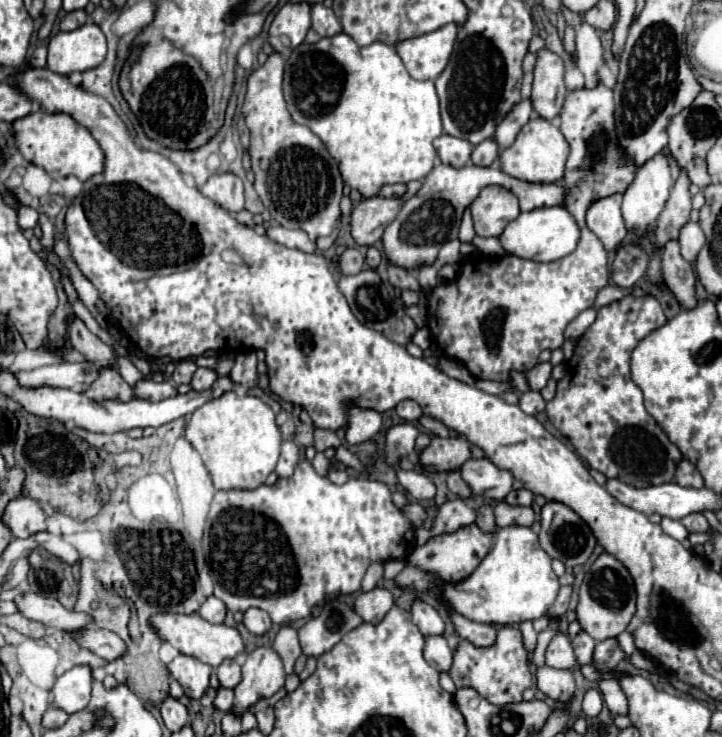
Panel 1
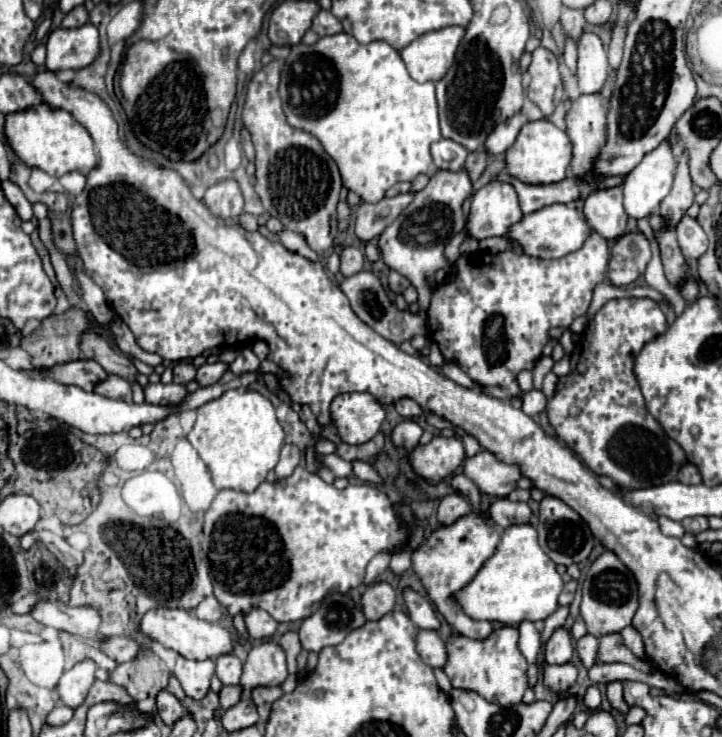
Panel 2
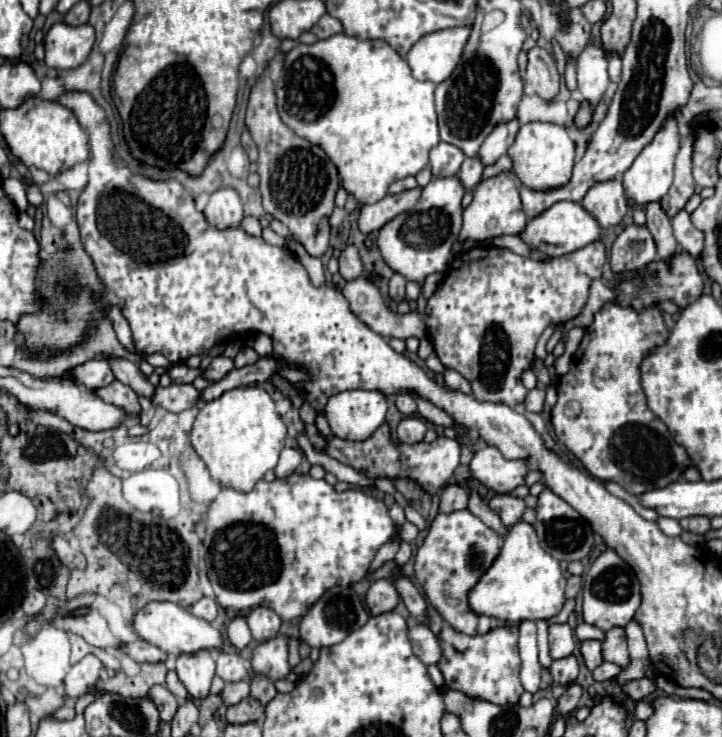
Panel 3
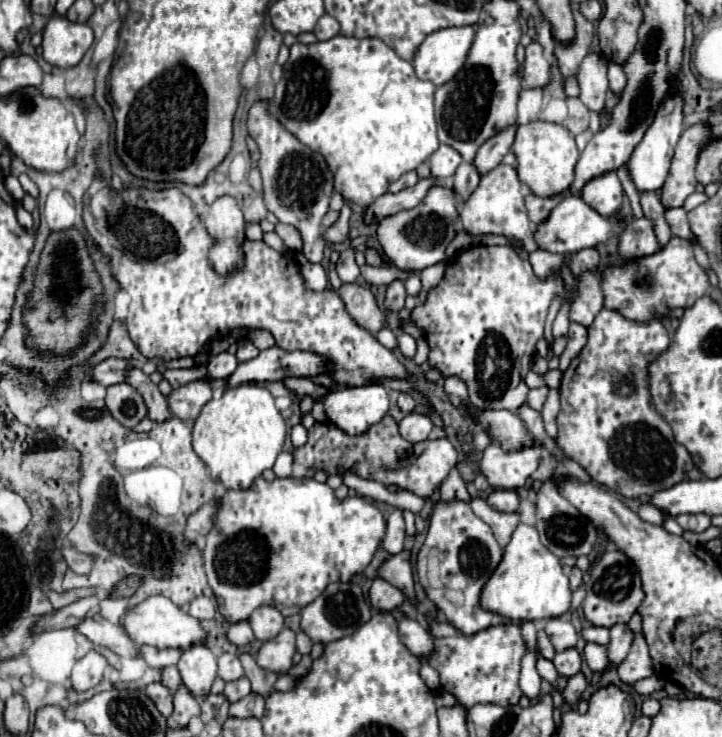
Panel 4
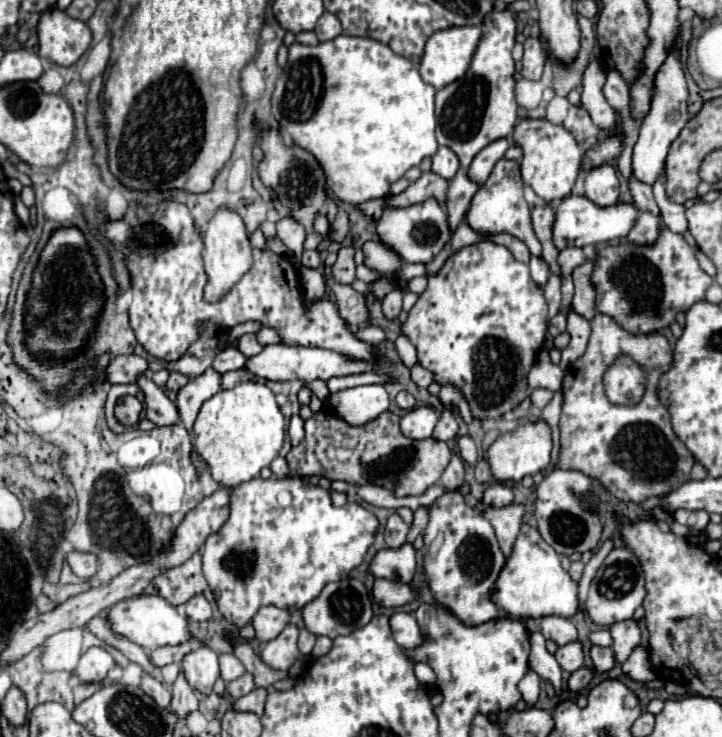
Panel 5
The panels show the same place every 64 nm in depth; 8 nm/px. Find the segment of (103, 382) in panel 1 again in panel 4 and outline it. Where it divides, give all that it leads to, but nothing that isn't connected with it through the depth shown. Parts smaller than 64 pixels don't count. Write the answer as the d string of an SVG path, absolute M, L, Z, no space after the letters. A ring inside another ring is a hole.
M114 384L114 386L108 386L108 394L106 394L106 408L108 412L112 414L112 418L120 424L124 424L126 428L134 428L144 416L146 416L146 406L144 406L144 400L142 396L136 392L136 388L132 388L130 384ZM126 402L136 402L138 406L138 412L134 418L126 418L122 412L120 412L120 406L126 404Z

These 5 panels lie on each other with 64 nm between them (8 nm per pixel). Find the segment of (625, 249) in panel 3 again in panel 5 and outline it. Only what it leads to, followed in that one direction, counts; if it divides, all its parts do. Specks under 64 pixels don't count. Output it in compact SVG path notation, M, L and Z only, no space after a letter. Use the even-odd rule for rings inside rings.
M642 212L636 226L630 230L630 234L626 236L626 240L630 242L638 242L638 244L652 244L656 242L658 236L658 226L660 226L660 214L652 216L652 212Z

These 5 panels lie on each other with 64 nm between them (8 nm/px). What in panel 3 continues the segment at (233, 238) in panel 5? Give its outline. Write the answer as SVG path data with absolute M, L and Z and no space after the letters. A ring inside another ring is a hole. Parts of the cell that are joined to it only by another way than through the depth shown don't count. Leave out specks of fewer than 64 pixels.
M228 188L214 192L204 210L204 216L214 228L238 228L244 218L240 196Z

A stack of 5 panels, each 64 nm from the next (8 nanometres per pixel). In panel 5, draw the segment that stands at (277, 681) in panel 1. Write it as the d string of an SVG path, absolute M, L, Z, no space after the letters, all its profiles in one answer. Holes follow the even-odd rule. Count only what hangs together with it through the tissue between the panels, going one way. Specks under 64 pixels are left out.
M288 624L274 640L264 644L260 658L276 670L288 670L300 658L296 642L298 642L298 626Z

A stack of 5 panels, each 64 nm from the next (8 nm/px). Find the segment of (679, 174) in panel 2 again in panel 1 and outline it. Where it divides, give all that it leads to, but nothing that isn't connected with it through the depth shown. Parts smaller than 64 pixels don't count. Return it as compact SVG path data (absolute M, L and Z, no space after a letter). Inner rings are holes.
M680 170L680 176L670 192L670 198L664 206L664 212L660 214L660 220L656 222L656 240L658 246L662 248L668 240L678 238L680 228L690 220L690 210L692 210L692 202L690 202L690 180L686 176L684 170Z

